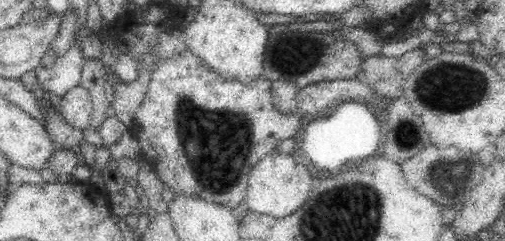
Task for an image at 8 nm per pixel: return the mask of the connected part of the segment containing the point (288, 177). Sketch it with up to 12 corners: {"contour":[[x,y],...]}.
{"contour":[[273,149],[253,166],[243,202],[275,219],[309,199],[303,157]]}

